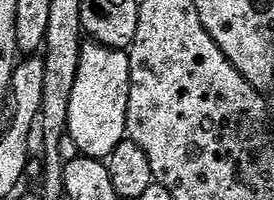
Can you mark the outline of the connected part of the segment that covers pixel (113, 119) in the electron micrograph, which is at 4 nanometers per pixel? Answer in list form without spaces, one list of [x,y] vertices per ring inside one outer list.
[[[95,43],[84,44],[78,63],[78,80],[74,82],[74,92],[70,95],[67,132],[81,155],[107,159],[114,147],[125,141],[131,90],[132,72],[125,50]]]

